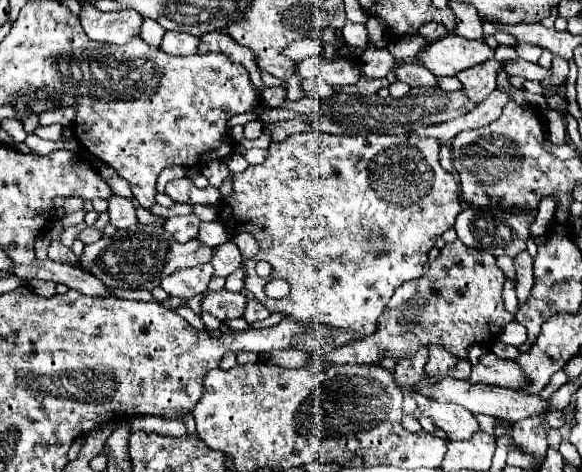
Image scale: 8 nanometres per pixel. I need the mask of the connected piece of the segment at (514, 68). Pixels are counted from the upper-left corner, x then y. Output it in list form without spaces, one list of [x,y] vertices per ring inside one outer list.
[[[511,59],[511,61],[505,61],[503,65],[503,71],[507,71],[509,75],[519,75],[523,79],[531,79],[531,81],[543,81],[545,77],[551,75],[551,69],[543,69],[535,63],[529,63],[525,59]]]

